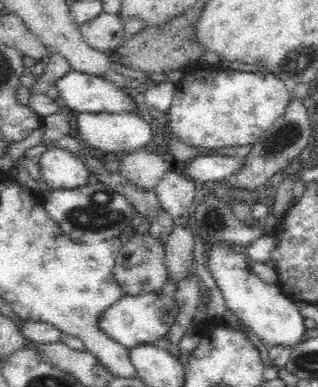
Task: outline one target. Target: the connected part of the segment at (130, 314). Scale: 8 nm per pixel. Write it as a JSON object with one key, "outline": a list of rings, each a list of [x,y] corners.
{"outline":[[[160,291],[153,293],[143,293],[143,295],[125,295],[118,303],[111,305],[109,309],[103,312],[103,315],[97,321],[99,330],[111,337],[113,341],[120,343],[123,347],[131,348],[143,343],[155,343],[161,339],[171,329],[175,319],[177,319],[178,306],[176,298],[173,295],[163,295]]]}

